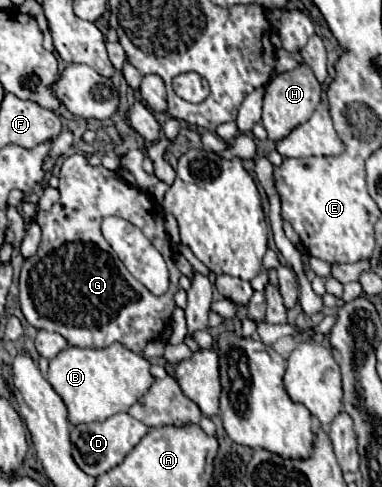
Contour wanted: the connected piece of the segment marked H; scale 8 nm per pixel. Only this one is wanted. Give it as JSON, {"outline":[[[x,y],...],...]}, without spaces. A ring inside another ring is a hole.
{"outline":[[[301,65],[293,71],[273,77],[263,99],[263,127],[267,131],[269,141],[277,143],[279,139],[283,139],[283,135],[287,135],[287,131],[293,131],[295,127],[299,127],[299,123],[305,123],[313,115],[315,107],[319,105],[321,95],[323,89],[317,83],[309,65]]]}

